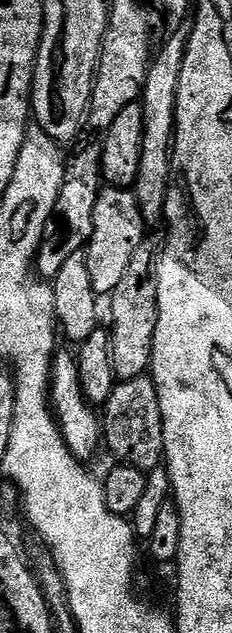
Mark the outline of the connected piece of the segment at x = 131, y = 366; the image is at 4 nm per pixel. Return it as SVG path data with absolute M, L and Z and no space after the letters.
M137 257L130 261L118 289L110 296L112 302L112 368L117 380L133 379L145 374L152 365L154 329L158 325L158 289L153 260Z

